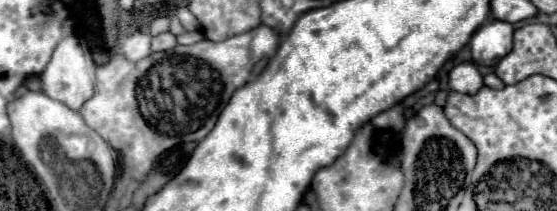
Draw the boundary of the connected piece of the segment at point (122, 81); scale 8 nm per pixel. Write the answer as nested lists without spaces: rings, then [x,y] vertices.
[[[259,25],[219,43],[203,39],[193,45],[177,45],[171,51],[151,53],[141,61],[129,61],[125,55],[113,53],[105,65],[97,67],[95,95],[79,113],[93,131],[125,155],[123,161],[131,179],[143,183],[161,153],[183,139],[201,141],[207,137],[235,89],[247,83],[253,65],[263,57],[273,57],[277,47],[279,35],[271,27]]]

